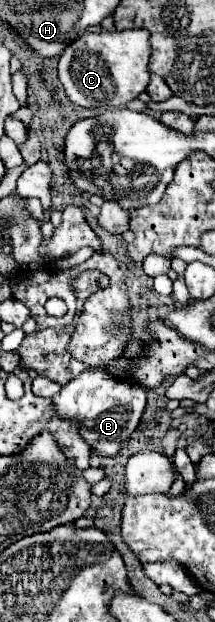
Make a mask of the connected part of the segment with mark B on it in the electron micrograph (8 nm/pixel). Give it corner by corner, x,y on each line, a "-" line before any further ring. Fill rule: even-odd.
91,369
71,379
53,397
53,411
65,421
81,423
79,435
89,443
91,451
101,457
117,457
127,445
127,439
135,433
143,411
147,405
147,395
139,385
127,385
107,377
99,369

